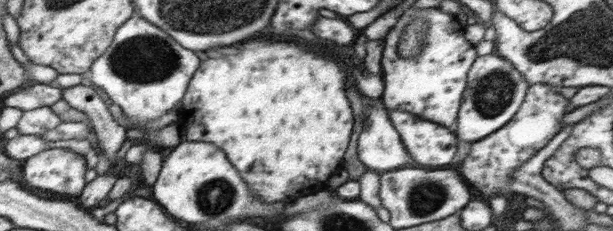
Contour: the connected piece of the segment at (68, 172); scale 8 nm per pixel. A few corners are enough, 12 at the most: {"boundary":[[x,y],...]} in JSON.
{"boundary":[[49,148],[24,160],[31,187],[79,198],[85,157]]}

